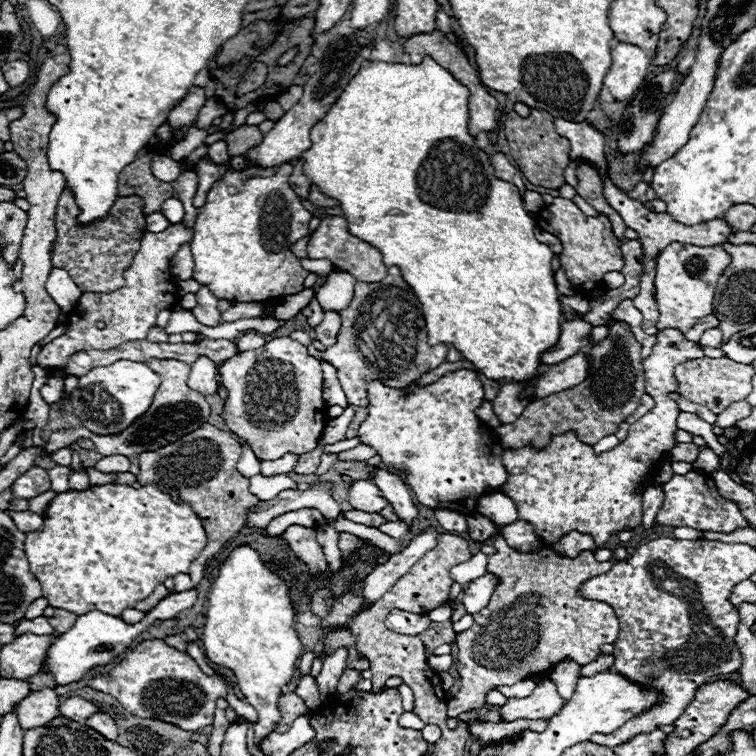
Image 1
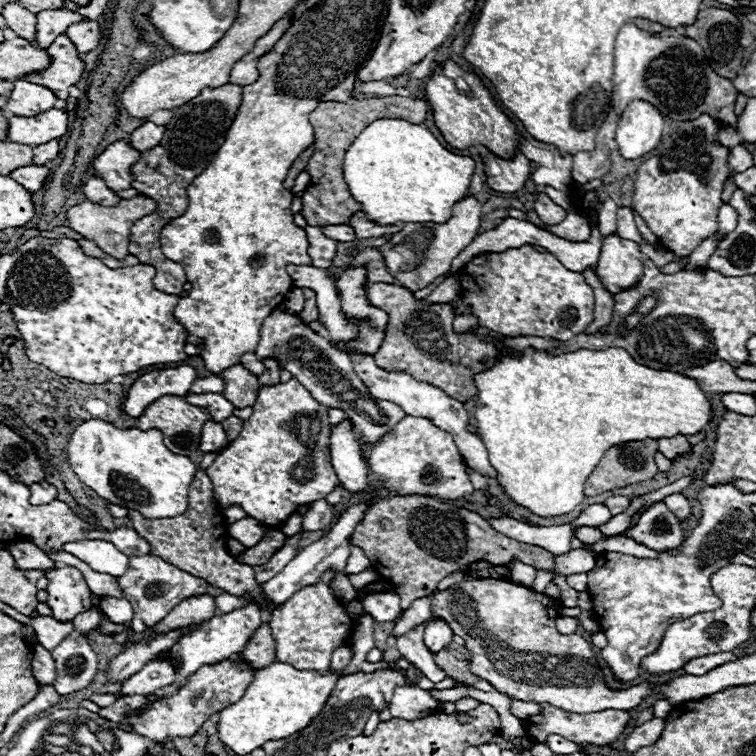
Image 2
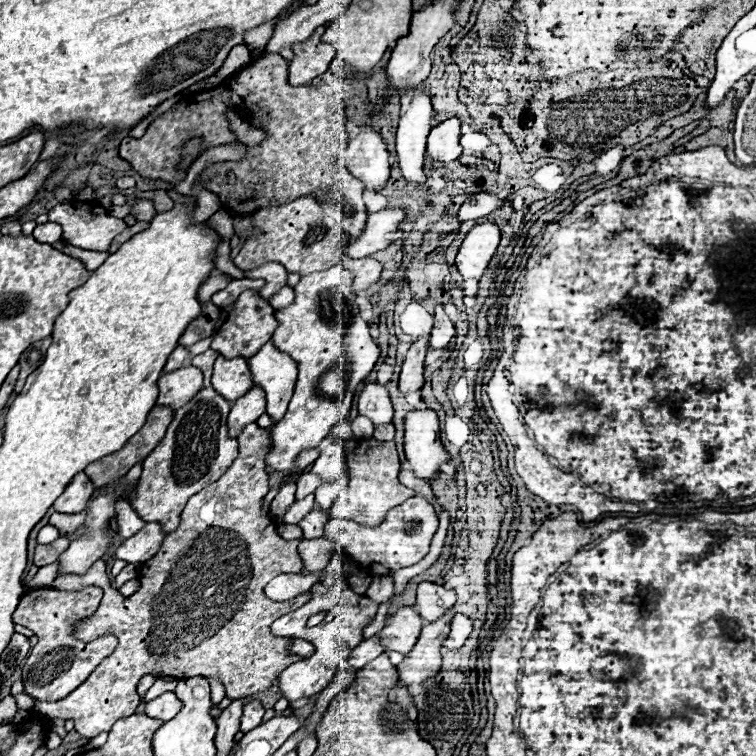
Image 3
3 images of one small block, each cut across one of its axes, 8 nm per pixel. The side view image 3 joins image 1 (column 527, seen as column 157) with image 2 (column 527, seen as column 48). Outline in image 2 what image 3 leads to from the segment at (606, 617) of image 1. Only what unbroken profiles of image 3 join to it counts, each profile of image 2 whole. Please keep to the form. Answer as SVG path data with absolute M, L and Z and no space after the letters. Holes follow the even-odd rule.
M512 700L512 706L510 706L510 712L516 714L518 718L526 720L530 716L536 716L542 712L542 706L536 704L536 702L522 702L522 700Z

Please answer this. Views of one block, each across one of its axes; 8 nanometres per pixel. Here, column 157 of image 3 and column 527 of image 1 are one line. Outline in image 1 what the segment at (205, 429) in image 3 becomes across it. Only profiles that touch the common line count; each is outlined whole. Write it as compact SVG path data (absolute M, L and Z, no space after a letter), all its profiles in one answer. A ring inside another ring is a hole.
M666 328L658 334L658 342L652 350L652 354L644 360L644 376L646 376L646 392L656 400L656 406L642 416L636 424L630 426L628 438L620 442L616 448L596 456L592 446L580 442L572 432L564 436L552 438L550 446L546 450L534 450L530 446L520 448L520 450L504 450L504 466L508 466L508 486L504 486L504 494L510 496L518 508L518 518L524 522L534 524L536 532L544 542L556 542L560 536L578 530L592 534L596 544L602 548L608 538L616 532L622 532L624 528L636 528L642 524L642 492L640 490L640 480L646 476L650 478L660 462L668 458L672 448L678 444L676 442L676 420L680 414L678 404L670 398L672 392L678 392L678 382L674 378L674 368L682 362L694 360L694 358L704 358L704 350L696 344L684 338L684 334L676 328Z

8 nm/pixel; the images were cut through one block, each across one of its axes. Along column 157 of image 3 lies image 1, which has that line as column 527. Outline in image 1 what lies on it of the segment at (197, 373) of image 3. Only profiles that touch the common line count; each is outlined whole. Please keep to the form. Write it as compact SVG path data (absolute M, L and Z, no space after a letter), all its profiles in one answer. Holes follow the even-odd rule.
M504 384L496 396L496 400L492 402L494 412L498 416L498 420L502 424L512 424L516 422L516 418L524 412L524 406L528 404L528 400L518 400L522 386L520 384Z

